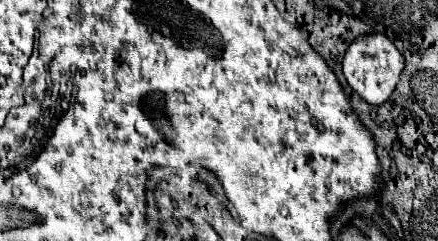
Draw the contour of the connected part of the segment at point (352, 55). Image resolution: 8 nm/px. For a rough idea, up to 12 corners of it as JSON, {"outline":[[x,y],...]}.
{"outline":[[361,35],[343,75],[367,103],[385,103],[405,67],[385,35]]}

